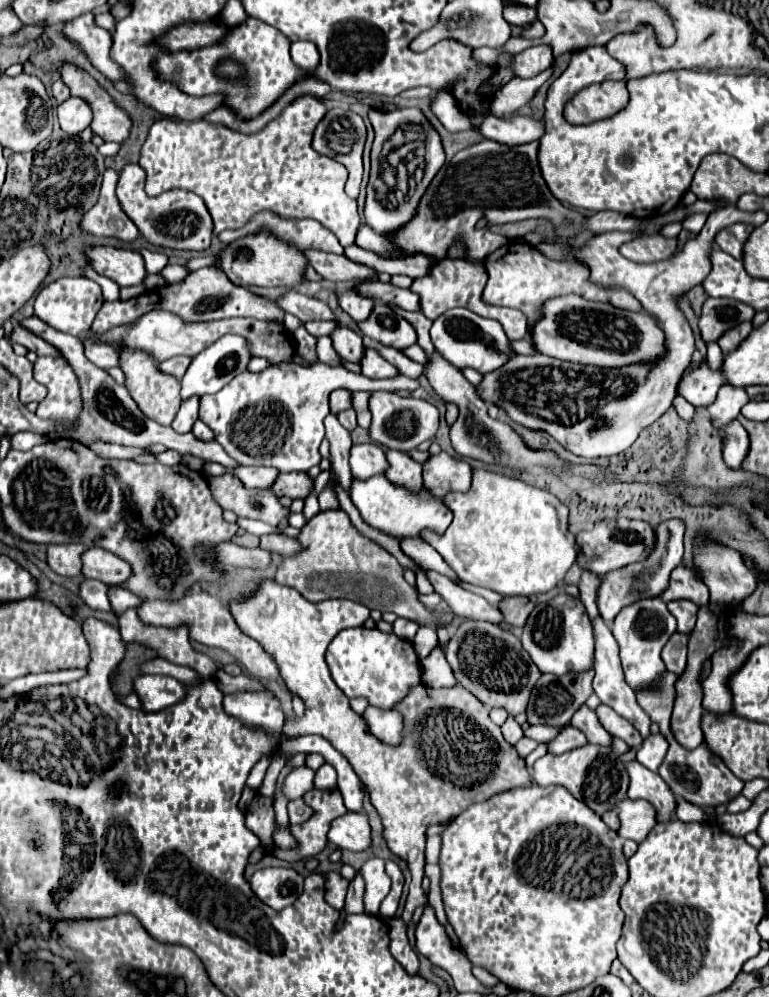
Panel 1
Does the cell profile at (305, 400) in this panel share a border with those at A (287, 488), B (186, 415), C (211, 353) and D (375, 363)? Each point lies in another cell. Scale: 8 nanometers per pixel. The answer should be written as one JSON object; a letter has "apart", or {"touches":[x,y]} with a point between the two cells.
{"A":{"touches":[294,471]},"B":{"touches":[198,407]},"C":{"touches":[223,386]},"D":{"touches":[379,379]}}

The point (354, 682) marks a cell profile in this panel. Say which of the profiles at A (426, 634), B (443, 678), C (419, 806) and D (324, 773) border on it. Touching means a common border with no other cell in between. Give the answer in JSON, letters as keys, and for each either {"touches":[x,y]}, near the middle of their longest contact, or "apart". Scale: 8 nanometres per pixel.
{"A":{"touches":[415,651]},"B":{"touches":[420,670]},"C":{"touches":[327,663]},"D":"apart"}

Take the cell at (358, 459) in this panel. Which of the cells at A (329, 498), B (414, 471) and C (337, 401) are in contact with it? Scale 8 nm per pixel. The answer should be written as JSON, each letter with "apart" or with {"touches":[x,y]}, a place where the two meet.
{"A":"apart","B":{"touches":[388,462]},"C":"apart"}

